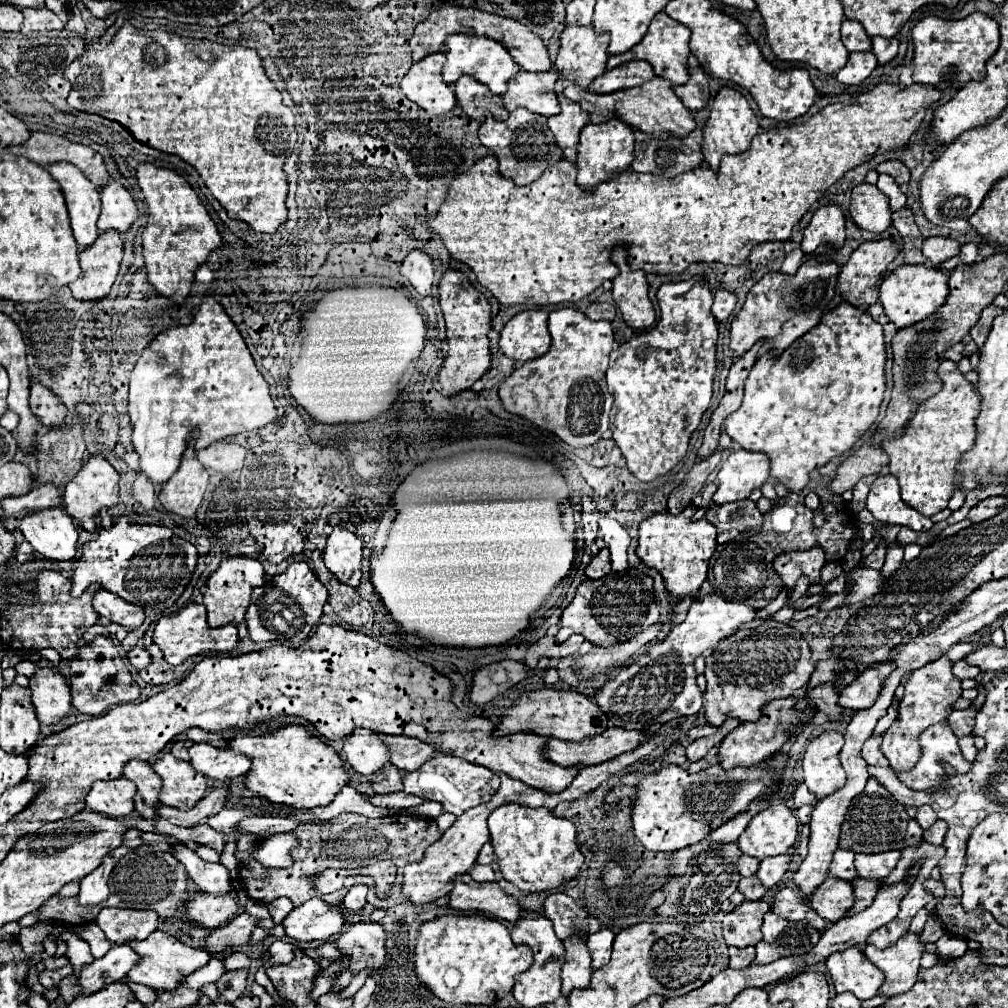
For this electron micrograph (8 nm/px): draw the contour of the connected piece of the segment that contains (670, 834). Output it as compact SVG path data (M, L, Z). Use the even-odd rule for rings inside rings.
M762 763L730 771L724 771L720 765L712 765L698 773L688 773L678 765L664 767L638 783L638 797L632 809L634 835L648 851L670 853L688 847L704 839L732 815L746 811L748 803L760 797L774 779L776 775Z

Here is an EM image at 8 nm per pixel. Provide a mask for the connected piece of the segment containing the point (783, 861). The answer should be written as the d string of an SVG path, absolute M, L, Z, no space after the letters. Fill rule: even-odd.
M780 855L780 857L770 857L770 859L764 859L760 861L760 869L756 873L756 877L762 881L764 887L774 887L782 875L788 871L788 863L790 863L790 857L788 855Z

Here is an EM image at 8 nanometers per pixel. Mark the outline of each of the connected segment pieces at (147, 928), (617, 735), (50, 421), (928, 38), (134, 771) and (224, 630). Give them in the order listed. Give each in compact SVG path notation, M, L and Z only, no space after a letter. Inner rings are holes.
M102 909L96 917L96 925L112 945L124 945L130 941L142 941L156 931L158 915L154 911L136 909Z
M608 727L602 735L584 741L558 741L550 739L546 757L562 767L572 765L598 765L622 753L634 751L642 743L642 731L626 731L622 727Z
M34 381L30 387L30 409L36 413L44 427L62 425L68 417L68 409L58 399L58 395L54 395L48 387L42 387L38 381Z
M970 13L964 19L940 19L934 15L924 17L912 29L914 39L914 81L924 85L950 85L964 87L970 81L986 77L986 61L1000 47L998 23L986 13Z
M132 759L124 767L124 777L130 779L132 783L136 783L136 787L138 787L136 797L134 797L136 811L146 819L156 819L154 807L158 805L160 777L154 773L150 763L140 761L140 759Z
M198 603L186 605L180 613L162 617L154 627L154 643L162 649L164 659L170 665L180 665L192 655L200 655L204 651L232 651L238 645L238 627L228 623L224 627L212 629L206 623L206 607Z

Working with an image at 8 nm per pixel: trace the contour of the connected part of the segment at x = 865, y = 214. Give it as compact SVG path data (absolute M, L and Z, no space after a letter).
M860 183L852 189L850 215L854 223L872 233L882 233L892 223L890 199L878 191L876 185Z

